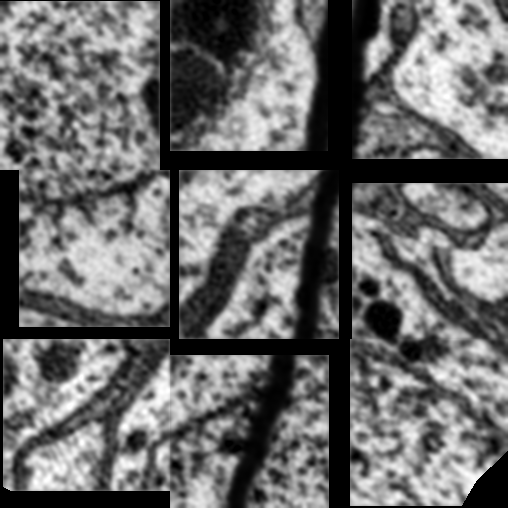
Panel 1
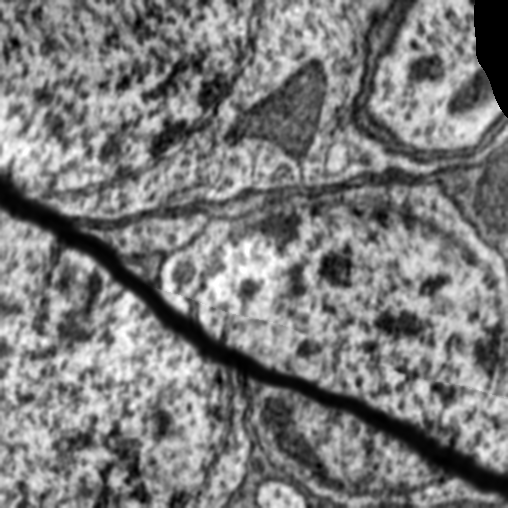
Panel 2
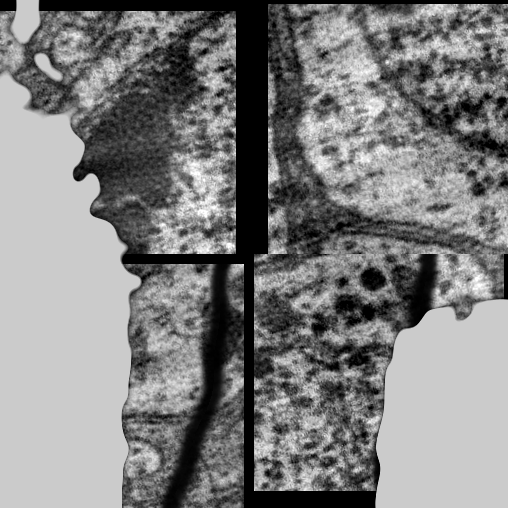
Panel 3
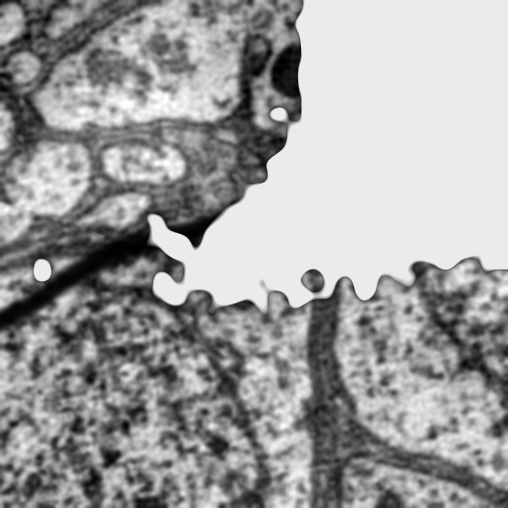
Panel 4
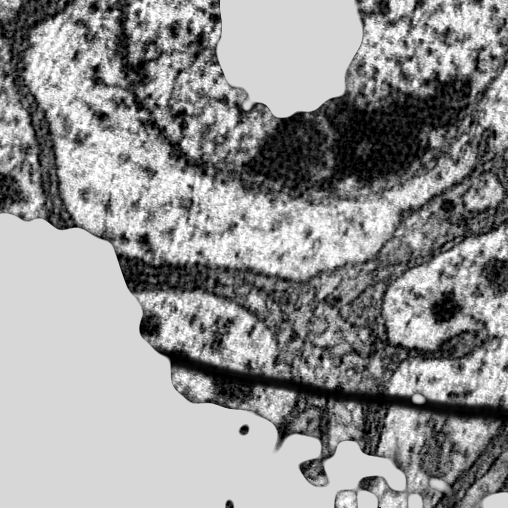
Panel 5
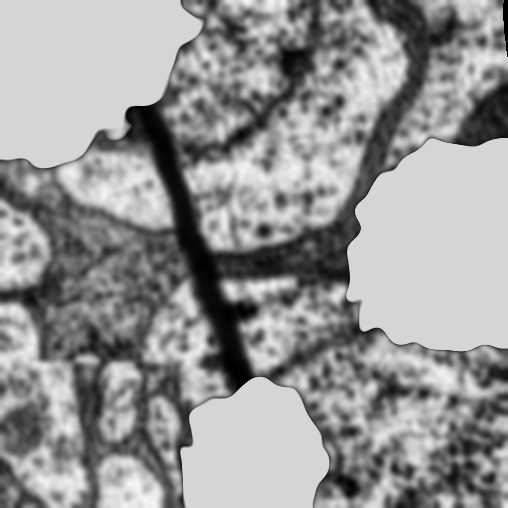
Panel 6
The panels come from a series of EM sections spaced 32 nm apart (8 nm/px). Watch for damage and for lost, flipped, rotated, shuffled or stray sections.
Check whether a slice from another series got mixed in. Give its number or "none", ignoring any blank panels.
2

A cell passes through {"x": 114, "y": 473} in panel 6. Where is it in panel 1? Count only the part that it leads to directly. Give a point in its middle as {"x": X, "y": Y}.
{"x": 489, "y": 263}

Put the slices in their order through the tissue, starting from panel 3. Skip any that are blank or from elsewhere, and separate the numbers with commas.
3, 4, 1, 5, 6

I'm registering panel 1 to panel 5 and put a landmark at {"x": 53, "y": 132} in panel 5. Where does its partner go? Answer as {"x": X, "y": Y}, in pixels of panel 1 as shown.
{"x": 47, "y": 292}

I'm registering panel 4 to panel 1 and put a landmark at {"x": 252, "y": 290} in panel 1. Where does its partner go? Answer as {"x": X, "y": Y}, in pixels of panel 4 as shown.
{"x": 291, "y": 325}

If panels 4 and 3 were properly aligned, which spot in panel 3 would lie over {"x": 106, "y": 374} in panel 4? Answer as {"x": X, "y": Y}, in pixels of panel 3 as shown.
{"x": 352, "y": 429}

